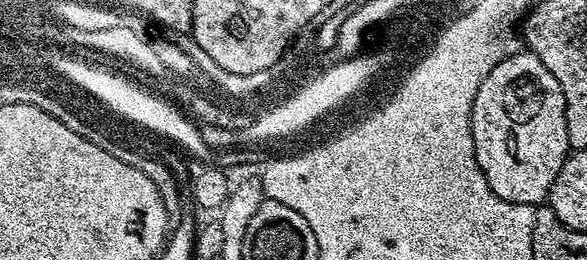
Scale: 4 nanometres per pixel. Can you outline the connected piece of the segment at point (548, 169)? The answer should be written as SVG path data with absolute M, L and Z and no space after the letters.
M509 54L504 60L500 60L500 64L496 64L496 68L492 68L492 72L488 72L488 76L484 76L476 92L476 100L472 100L470 127L476 164L480 164L480 172L484 172L484 180L488 180L488 188L492 188L492 192L500 200L537 207L549 199L552 184L564 160L571 153L571 148L564 92L556 76L552 76L552 72L548 72L548 68L540 64L535 54Z

